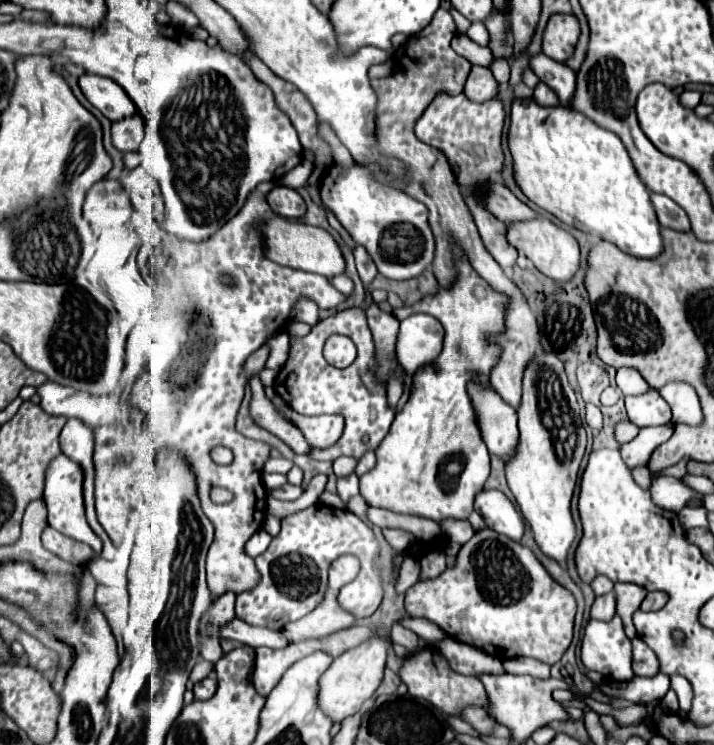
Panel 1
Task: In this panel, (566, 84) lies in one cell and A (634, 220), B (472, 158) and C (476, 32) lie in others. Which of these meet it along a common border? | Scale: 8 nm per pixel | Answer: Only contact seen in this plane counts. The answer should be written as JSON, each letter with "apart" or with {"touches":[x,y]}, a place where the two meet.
{"A":{"touches":[564,106]},"B":"apart","C":"apart"}

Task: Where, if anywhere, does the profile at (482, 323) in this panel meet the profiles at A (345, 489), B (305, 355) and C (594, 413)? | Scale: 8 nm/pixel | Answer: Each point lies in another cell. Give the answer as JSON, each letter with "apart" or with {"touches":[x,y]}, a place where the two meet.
{"A":{"touches":[358,486]},"B":{"touches":[387,433]},"C":"apart"}

